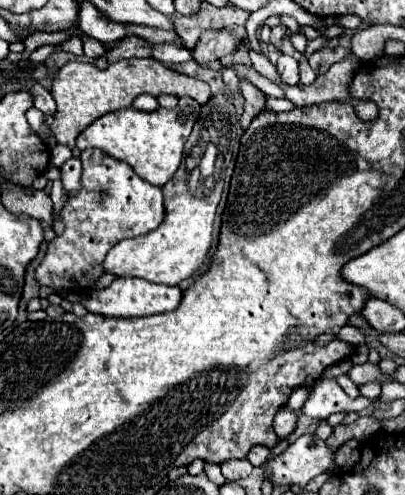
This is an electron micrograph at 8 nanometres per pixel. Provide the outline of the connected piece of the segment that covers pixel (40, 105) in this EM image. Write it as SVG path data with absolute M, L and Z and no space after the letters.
M35 84L35 86L31 86L31 90L27 90L31 96L33 96L33 102L35 102L35 108L37 110L41 110L43 114L53 114L53 110L55 110L55 100L51 98L51 94L49 94L49 90L45 90L41 84Z

